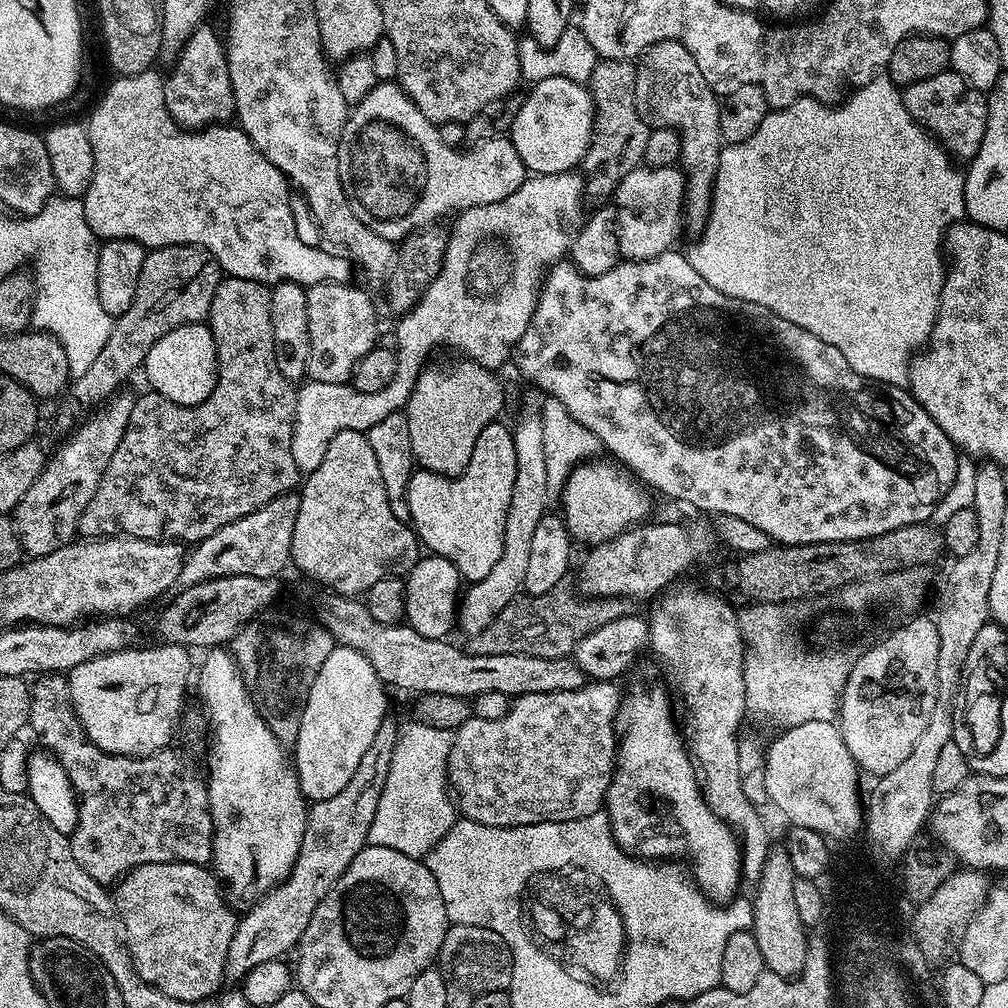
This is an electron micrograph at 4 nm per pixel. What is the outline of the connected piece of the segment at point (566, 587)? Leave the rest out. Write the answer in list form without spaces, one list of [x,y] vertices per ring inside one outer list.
[[[566,578],[546,594],[521,594],[512,599],[506,610],[502,610],[502,614],[498,614],[498,618],[494,618],[494,622],[482,630],[482,634],[471,637],[470,651],[473,656],[530,654],[538,658],[571,657],[586,634],[606,626],[606,622],[614,622],[614,618],[633,615],[637,608],[637,601],[629,600],[627,596],[585,598],[577,585],[573,581],[571,584],[571,579]]]

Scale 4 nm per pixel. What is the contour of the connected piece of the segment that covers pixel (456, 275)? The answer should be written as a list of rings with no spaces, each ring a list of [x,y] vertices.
[[[579,171],[549,176],[532,174],[522,186],[518,186],[518,190],[514,190],[514,194],[502,198],[502,202],[465,208],[459,213],[455,217],[456,225],[448,236],[448,245],[444,247],[444,261],[439,274],[434,282],[430,282],[420,301],[395,321],[396,377],[392,379],[390,386],[374,394],[366,394],[353,388],[351,383],[308,382],[303,385],[304,389],[301,387],[297,391],[292,453],[301,473],[318,470],[322,457],[326,455],[326,446],[330,446],[330,438],[334,438],[334,434],[342,430],[367,433],[368,428],[374,426],[374,422],[382,422],[386,414],[401,411],[407,405],[421,372],[433,359],[432,351],[435,348],[457,348],[460,351],[457,353],[463,354],[467,359],[476,360],[487,368],[500,370],[507,362],[508,355],[510,360],[522,334],[526,334],[530,318],[534,318],[534,310],[540,300],[542,273],[553,264],[561,263],[569,255],[573,233],[568,232],[568,227],[572,220],[581,219],[580,211],[584,208],[584,200],[586,201],[586,180]]]

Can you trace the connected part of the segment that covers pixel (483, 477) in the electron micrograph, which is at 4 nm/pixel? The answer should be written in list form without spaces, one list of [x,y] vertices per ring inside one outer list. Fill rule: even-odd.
[[[497,422],[478,434],[470,466],[460,476],[413,471],[408,483],[410,521],[421,545],[431,555],[446,558],[465,581],[486,578],[502,558],[502,534],[510,494],[514,494],[516,455],[512,428]]]

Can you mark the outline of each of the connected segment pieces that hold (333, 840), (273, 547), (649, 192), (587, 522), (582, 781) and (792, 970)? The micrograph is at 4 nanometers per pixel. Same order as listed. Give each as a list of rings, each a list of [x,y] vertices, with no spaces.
[[[386,718],[382,726],[378,726],[378,734],[374,734],[374,742],[362,754],[362,762],[358,762],[358,770],[354,770],[354,778],[334,794],[334,798],[317,800],[309,807],[308,825],[306,834],[302,834],[302,846],[290,874],[277,888],[271,888],[269,892],[257,900],[255,904],[247,909],[245,916],[241,915],[236,922],[236,933],[230,938],[230,954],[226,958],[224,967],[227,979],[236,982],[243,981],[254,966],[262,966],[262,962],[279,960],[287,957],[299,944],[306,926],[310,926],[310,918],[314,918],[314,910],[318,910],[318,902],[330,894],[334,882],[342,878],[342,874],[354,862],[357,854],[368,844],[370,834],[370,822],[374,822],[374,810],[378,810],[378,798],[382,798],[382,786],[386,786],[386,774],[390,774],[390,758],[394,758],[394,746],[399,738],[401,729],[396,728],[392,718]]]
[[[295,491],[284,493],[274,498],[266,506],[214,530],[210,538],[199,541],[196,548],[184,557],[184,565],[180,571],[178,581],[181,589],[189,588],[195,584],[201,584],[204,580],[213,580],[215,576],[253,576],[254,578],[266,578],[267,580],[279,577],[284,567],[289,567],[292,559],[292,543],[294,542],[294,518],[298,518],[298,506],[300,497]]]
[[[641,166],[620,180],[614,193],[620,254],[625,261],[649,260],[669,251],[684,222],[684,174],[676,166]]]
[[[593,458],[577,464],[565,482],[562,515],[564,525],[577,545],[595,546],[613,540],[654,512],[650,506],[653,493],[636,476],[615,459],[600,459]]]
[[[588,682],[583,688],[578,690],[562,690],[561,692],[551,692],[550,694],[526,694],[525,696],[515,697],[511,701],[508,713],[502,718],[480,718],[476,715],[469,716],[466,722],[462,722],[462,726],[456,729],[452,737],[452,749],[450,750],[450,758],[448,759],[448,787],[451,795],[454,797],[454,803],[458,809],[459,815],[465,820],[473,820],[482,826],[498,826],[499,828],[513,828],[514,826],[530,826],[538,822],[570,822],[578,818],[590,818],[590,814],[601,811],[604,808],[604,796],[608,792],[608,787],[612,781],[612,775],[616,773],[616,757],[618,755],[618,717],[620,715],[620,706],[622,703],[622,695],[616,689],[617,685],[612,682]]]
[[[783,847],[771,849],[766,858],[766,866],[762,870],[756,888],[756,896],[752,900],[751,931],[762,950],[764,967],[769,972],[779,976],[795,978],[806,966],[808,957],[809,933],[802,917],[798,915],[797,905],[794,902],[794,886],[797,882],[796,871],[790,862],[788,853]]]

